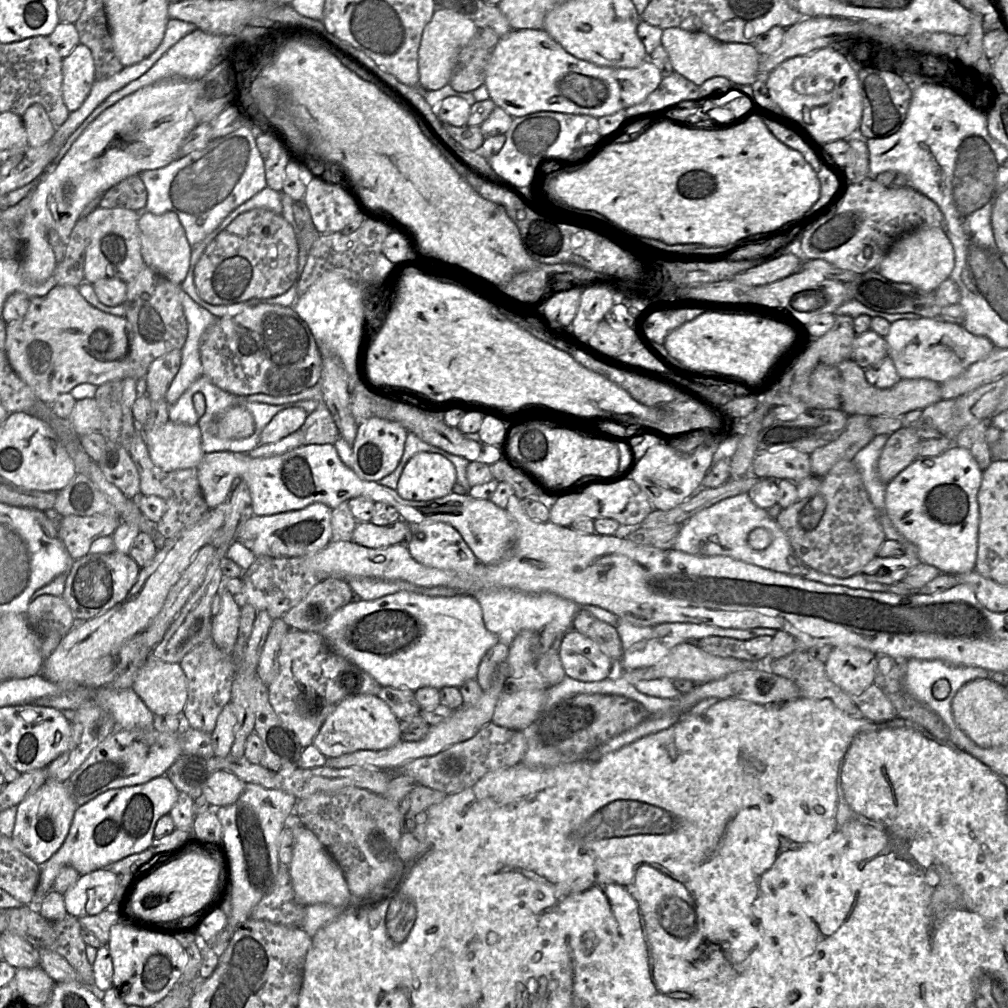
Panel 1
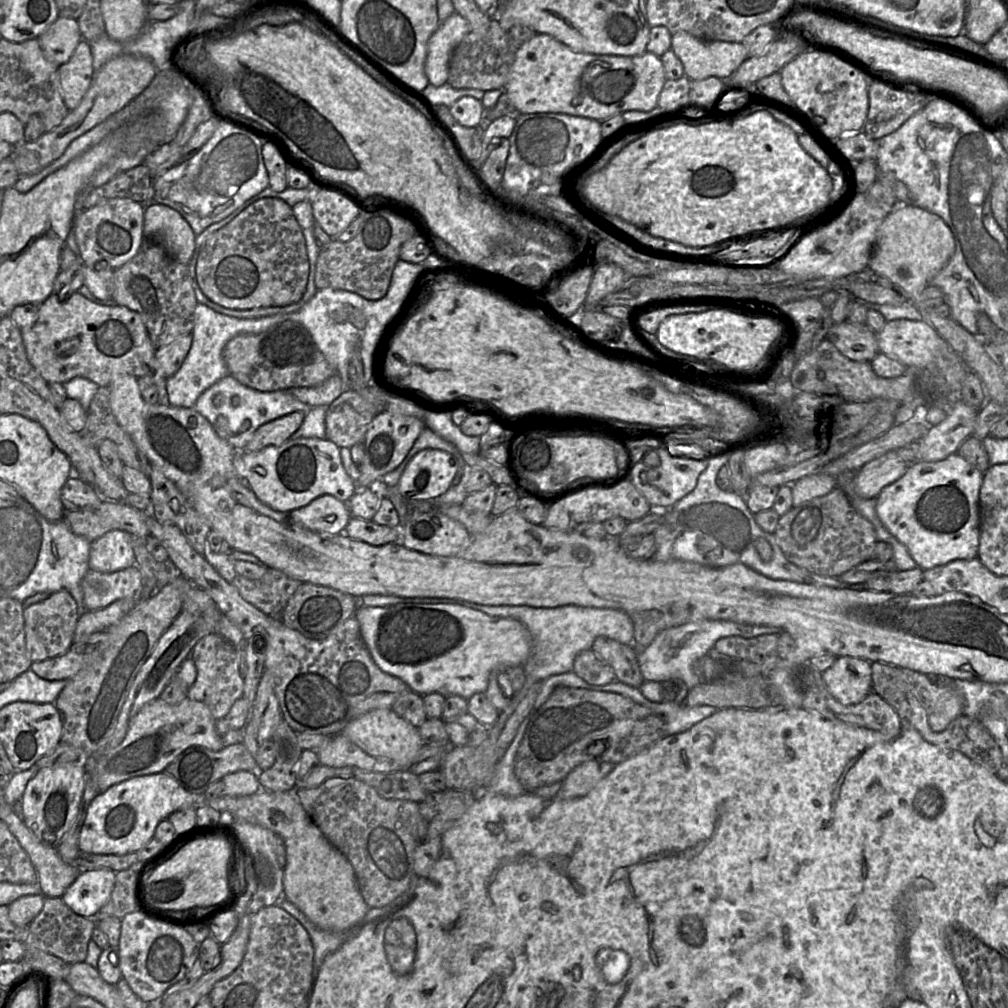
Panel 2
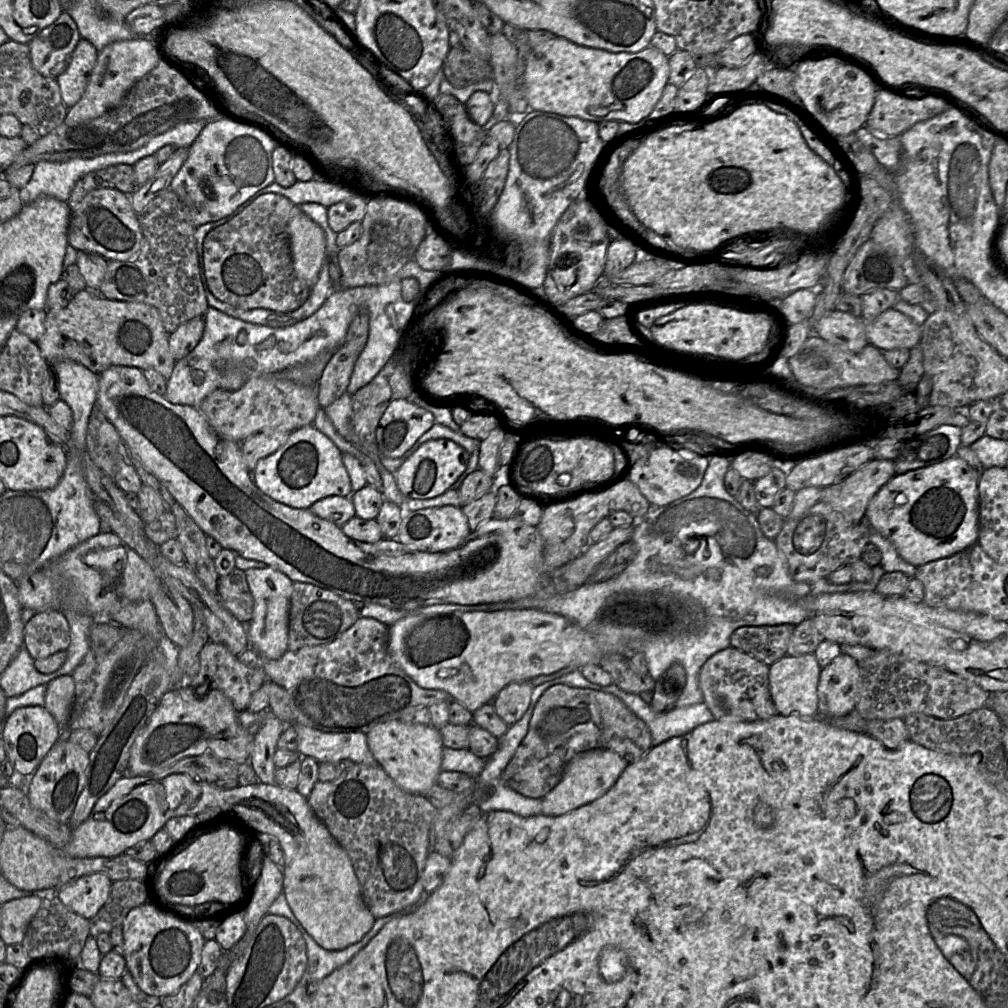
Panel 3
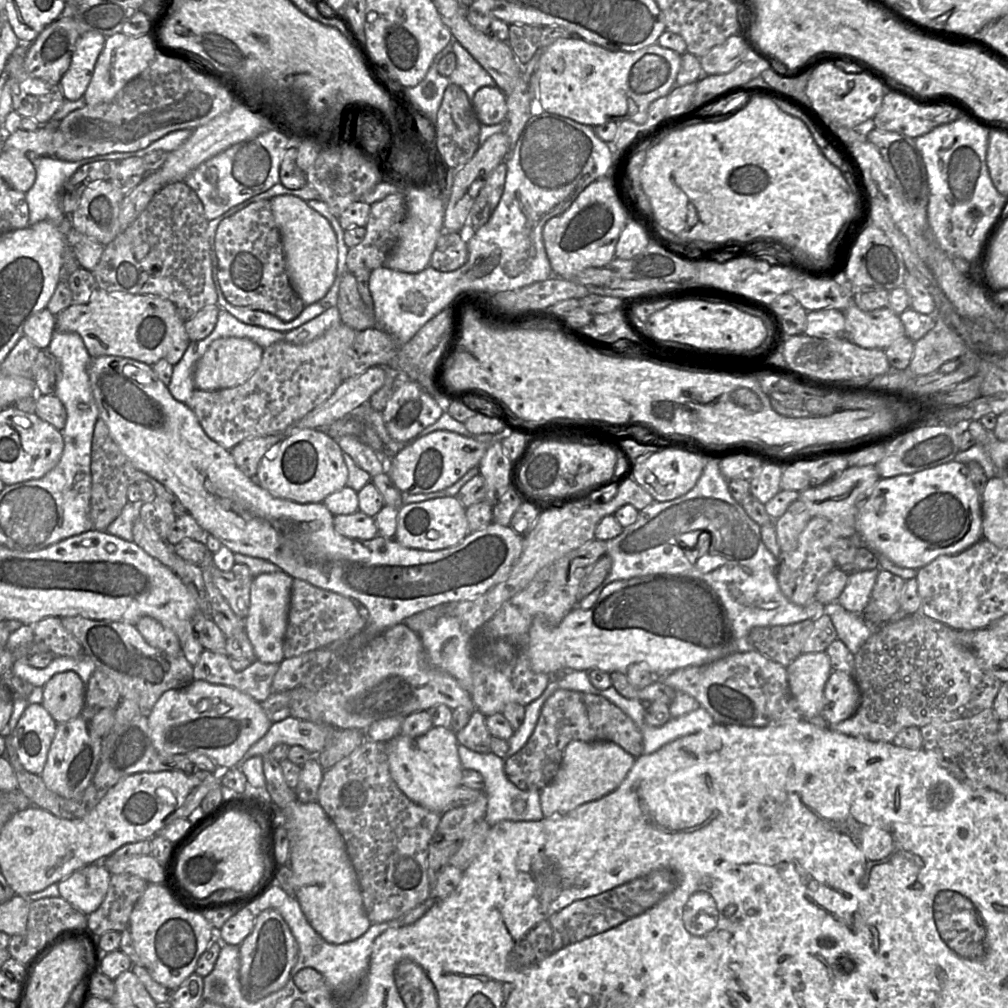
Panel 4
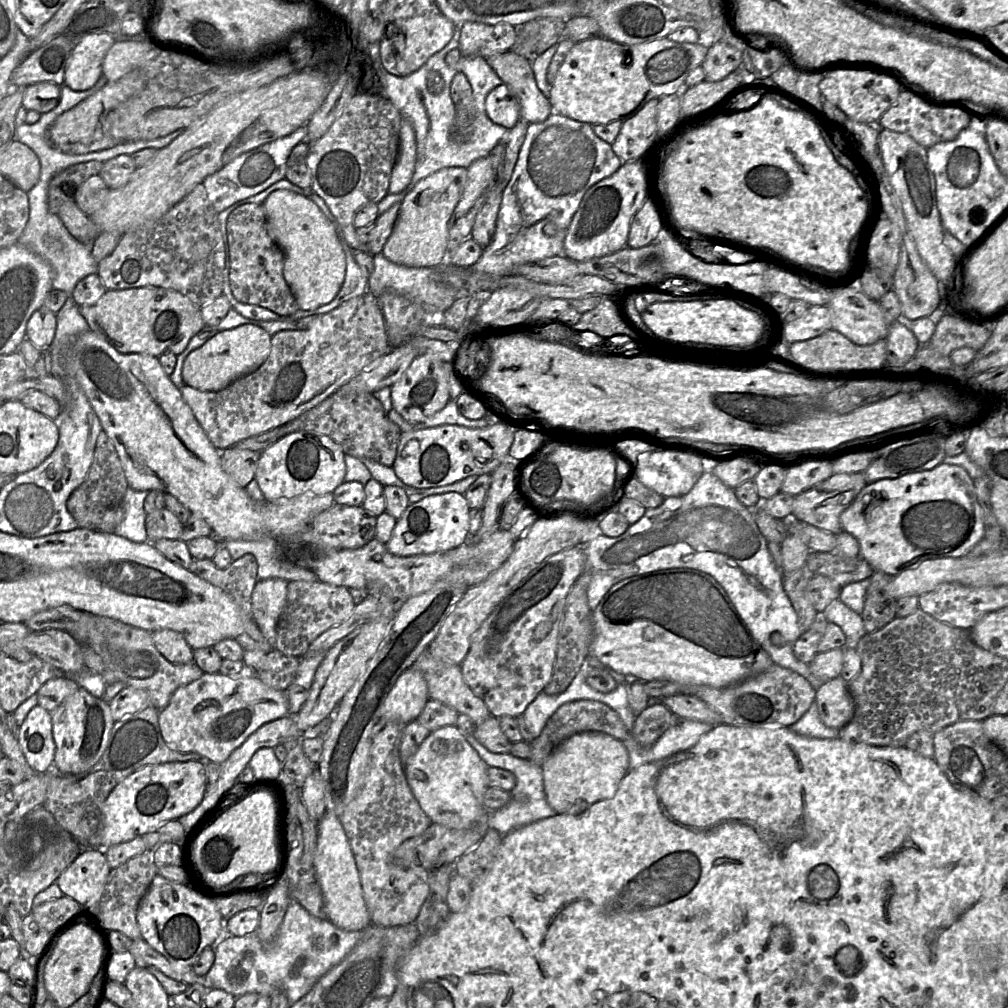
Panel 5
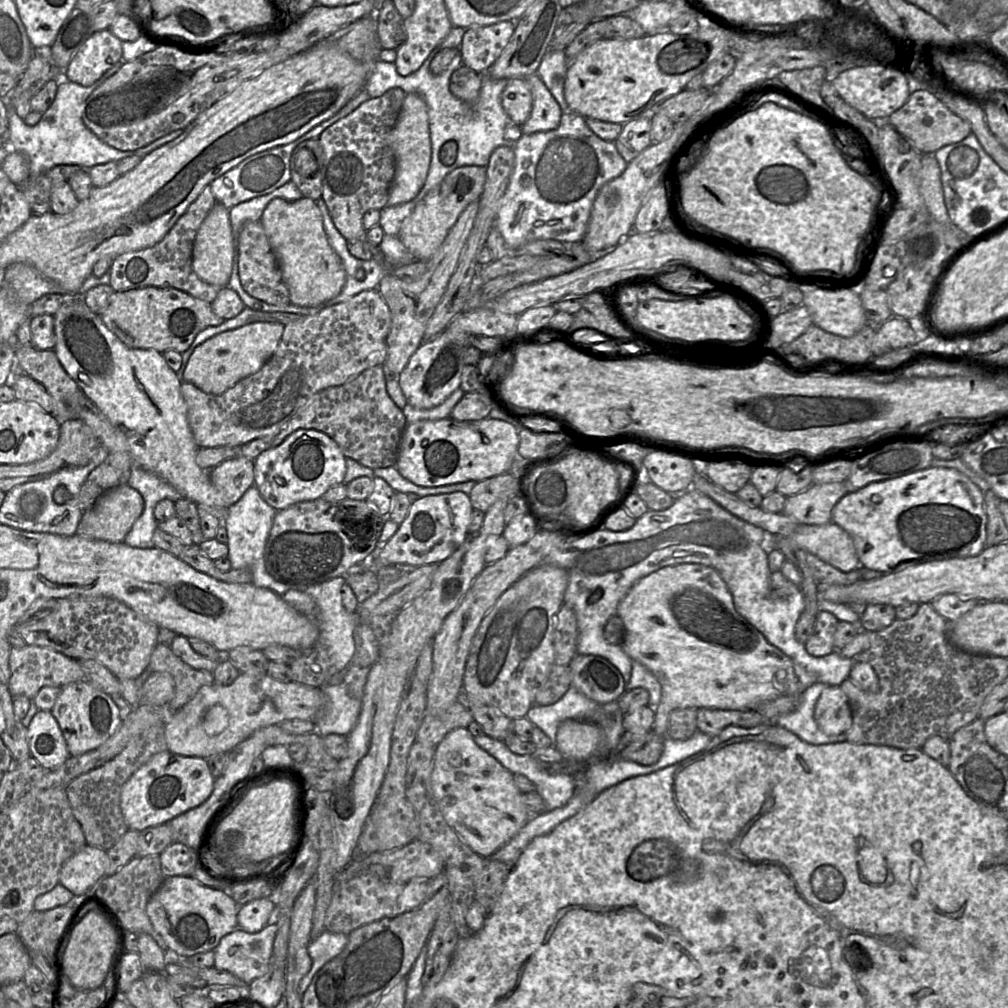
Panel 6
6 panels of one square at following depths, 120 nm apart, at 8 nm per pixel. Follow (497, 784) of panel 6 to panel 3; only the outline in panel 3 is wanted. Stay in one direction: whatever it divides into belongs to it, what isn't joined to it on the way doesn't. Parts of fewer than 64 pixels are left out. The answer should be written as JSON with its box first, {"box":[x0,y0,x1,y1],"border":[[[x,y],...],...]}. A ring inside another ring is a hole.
{"box":[366,719,444,795],"border":[[[398,719],[376,725],[366,736],[373,757],[401,789],[424,795],[436,784],[442,771],[444,749],[438,728],[432,725],[408,724]]]}

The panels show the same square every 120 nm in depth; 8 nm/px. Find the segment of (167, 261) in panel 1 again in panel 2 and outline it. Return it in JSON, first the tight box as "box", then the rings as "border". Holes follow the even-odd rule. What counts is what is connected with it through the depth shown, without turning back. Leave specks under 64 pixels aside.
{"box":[144,201,195,265],"border":[[[153,201],[147,203],[144,235],[159,242],[174,260],[189,265],[195,248],[195,233],[178,211]]]}

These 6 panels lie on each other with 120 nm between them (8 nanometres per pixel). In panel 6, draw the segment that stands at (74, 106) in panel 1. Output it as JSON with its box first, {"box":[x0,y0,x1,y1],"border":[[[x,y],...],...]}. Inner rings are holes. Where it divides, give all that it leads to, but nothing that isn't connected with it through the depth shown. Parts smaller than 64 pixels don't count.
{"box":[66,29,122,85],"border":[[[110,29],[95,32],[72,57],[66,68],[68,80],[92,85],[122,59],[122,42]]]}

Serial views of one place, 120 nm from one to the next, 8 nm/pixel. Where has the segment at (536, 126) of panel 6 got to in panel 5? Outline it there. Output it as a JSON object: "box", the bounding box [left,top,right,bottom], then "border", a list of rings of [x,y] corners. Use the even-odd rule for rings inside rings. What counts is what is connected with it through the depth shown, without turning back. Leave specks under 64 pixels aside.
{"box":[486,49,553,124],"border":[[[514,49],[486,60],[518,100],[521,120],[527,124],[543,122],[553,113],[548,98],[537,86],[531,61]]]}

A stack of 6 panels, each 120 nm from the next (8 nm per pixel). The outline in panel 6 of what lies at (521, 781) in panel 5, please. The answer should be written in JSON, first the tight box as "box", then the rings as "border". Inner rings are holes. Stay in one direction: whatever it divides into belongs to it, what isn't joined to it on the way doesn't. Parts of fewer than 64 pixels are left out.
{"box":[474,734,578,812],"border":[[[484,734],[475,736],[474,742],[513,774],[526,776],[541,796],[544,812],[564,806],[578,790],[574,776],[549,772],[532,755],[517,755],[501,740]]]}

